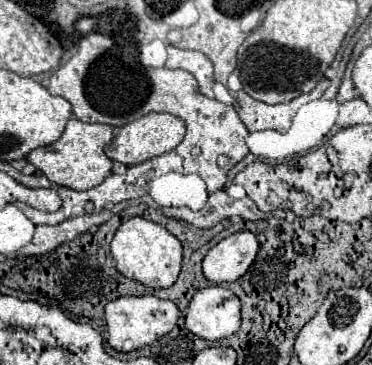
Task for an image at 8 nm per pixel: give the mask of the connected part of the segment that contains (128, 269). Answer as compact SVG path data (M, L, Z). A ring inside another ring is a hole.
M132 217L122 223L110 243L110 253L116 261L116 269L134 281L140 281L146 287L170 287L176 283L182 267L182 245L180 241L162 225L148 221L144 217Z

